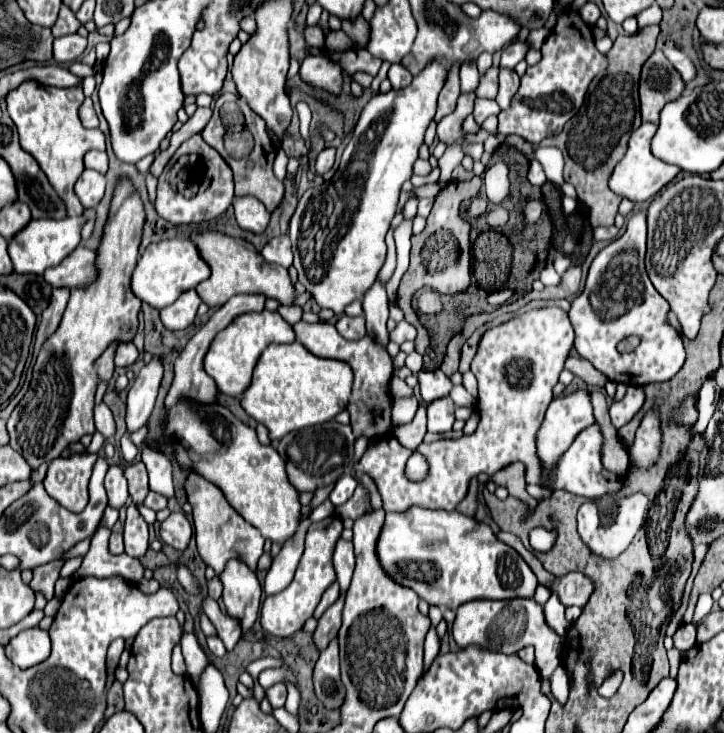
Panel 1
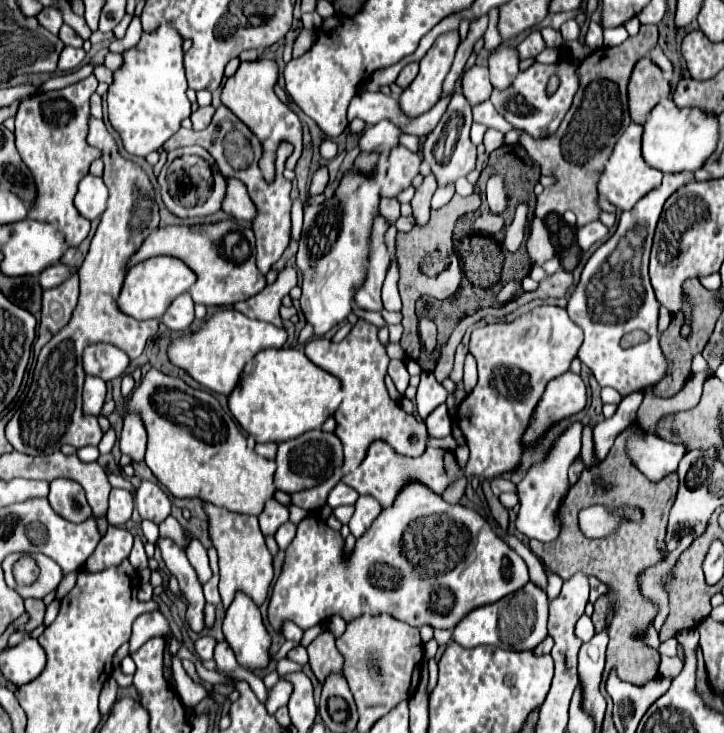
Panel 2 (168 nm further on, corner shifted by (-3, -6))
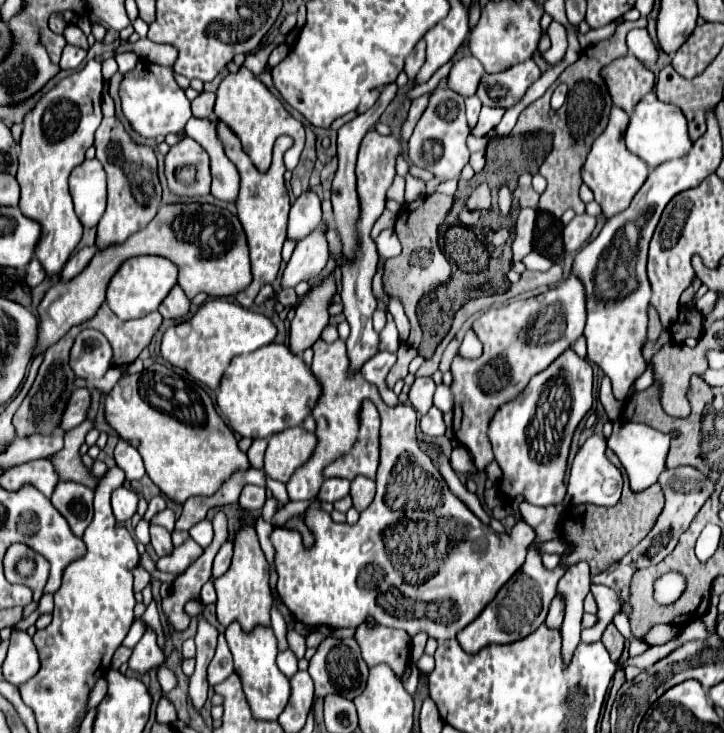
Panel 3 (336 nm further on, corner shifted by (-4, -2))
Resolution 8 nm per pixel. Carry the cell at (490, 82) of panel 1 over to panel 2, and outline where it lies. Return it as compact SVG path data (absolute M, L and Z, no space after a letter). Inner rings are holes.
M473 65L471 69L465 69L461 75L461 91L471 105L477 105L477 103L489 99L491 83L487 77L487 67Z

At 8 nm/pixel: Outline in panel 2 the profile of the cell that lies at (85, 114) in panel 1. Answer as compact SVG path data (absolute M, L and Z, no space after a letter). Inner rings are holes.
M91 117L87 143L101 151L103 161L103 181L109 189L107 209L101 215L101 223L91 239L91 249L79 269L81 295L77 309L73 311L71 321L41 349L35 377L29 387L29 393L7 423L7 439L15 451L25 455L47 455L57 451L61 445L73 445L81 449L85 445L99 445L103 433L99 429L97 417L83 417L81 409L81 391L83 391L83 363L81 355L87 345L93 343L111 343L125 353L143 353L145 343L159 329L159 319L137 321L133 317L121 315L115 301L123 285L125 269L123 261L139 249L139 243L145 241L159 225L159 205L155 203L155 189L141 169L141 165L123 159L117 151L113 135L107 131L101 119Z

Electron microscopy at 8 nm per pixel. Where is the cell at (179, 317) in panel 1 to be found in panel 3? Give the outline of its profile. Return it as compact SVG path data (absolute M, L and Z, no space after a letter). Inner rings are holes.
M176 285L170 295L162 301L160 309L164 319L184 319L190 313L190 299L186 297L186 293Z

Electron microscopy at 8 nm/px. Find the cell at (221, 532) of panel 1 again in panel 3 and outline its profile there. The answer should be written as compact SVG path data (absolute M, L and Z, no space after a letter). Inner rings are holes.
M246 511L240 515L240 525L234 531L234 557L230 569L214 579L214 587L218 593L218 621L226 627L232 621L238 621L244 631L250 631L254 625L270 625L270 609L272 609L272 591L270 591L270 565L260 549L256 535L256 515L248 515Z

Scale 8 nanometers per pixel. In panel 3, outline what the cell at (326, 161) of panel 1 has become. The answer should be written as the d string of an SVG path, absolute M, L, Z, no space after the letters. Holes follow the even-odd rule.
M306 189L292 205L290 221L288 221L288 239L302 239L312 233L322 223L322 207L320 197Z

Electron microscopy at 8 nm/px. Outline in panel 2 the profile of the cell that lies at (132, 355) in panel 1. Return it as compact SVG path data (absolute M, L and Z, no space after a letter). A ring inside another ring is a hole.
M95 343L83 351L83 369L87 375L111 381L121 377L129 367L129 357L109 343Z

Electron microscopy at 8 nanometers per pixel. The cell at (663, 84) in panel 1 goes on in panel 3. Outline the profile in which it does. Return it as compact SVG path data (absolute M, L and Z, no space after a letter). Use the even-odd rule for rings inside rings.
M634 55L616 59L608 67L604 67L602 75L606 79L614 105L624 109L628 115L638 105L640 97L644 97L644 93L654 91L656 85L654 73Z

